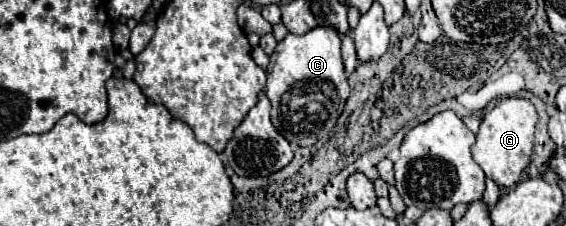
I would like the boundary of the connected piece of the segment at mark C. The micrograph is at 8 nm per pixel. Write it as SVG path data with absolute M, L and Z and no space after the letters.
M325 25L313 27L305 35L287 33L269 57L265 93L273 105L271 121L289 143L311 147L329 135L349 97L347 75L341 61L341 33Z

